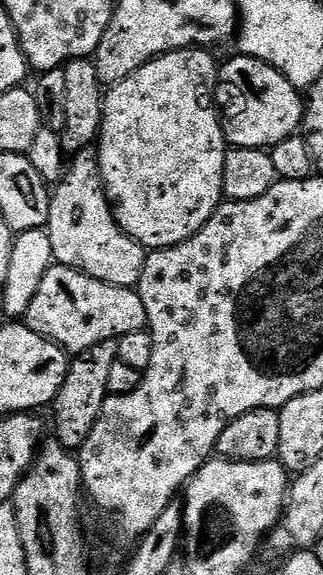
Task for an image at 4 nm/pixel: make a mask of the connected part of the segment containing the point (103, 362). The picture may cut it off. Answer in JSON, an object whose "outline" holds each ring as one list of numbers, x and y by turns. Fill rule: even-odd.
{"outline":[[116,342,100,343,90,351,78,354,69,364,67,381,63,381,63,389,59,389,51,411,57,414,56,438,65,448,74,453,80,452,81,446,91,437,91,429,95,429,95,421,110,393,107,389,107,376,111,373,111,365,118,362]]}

